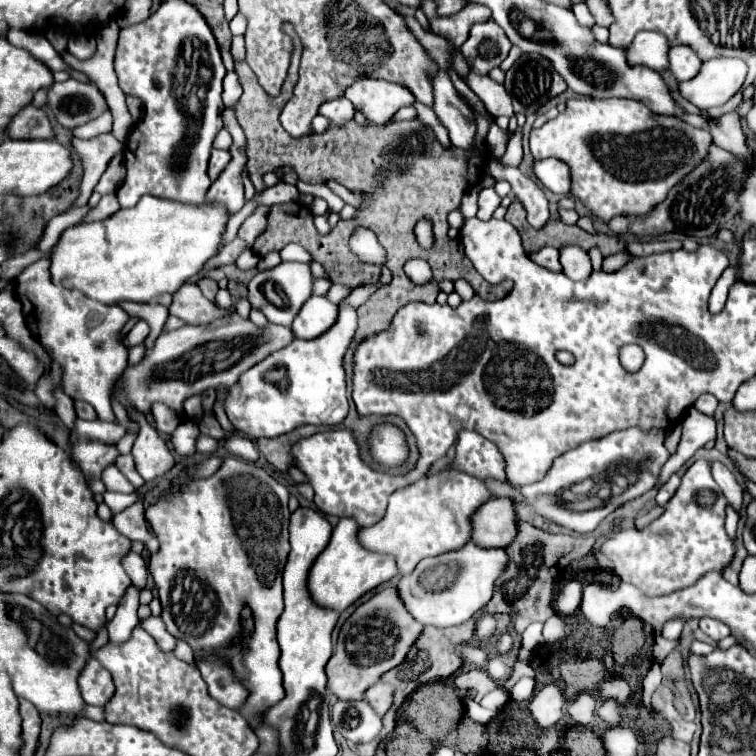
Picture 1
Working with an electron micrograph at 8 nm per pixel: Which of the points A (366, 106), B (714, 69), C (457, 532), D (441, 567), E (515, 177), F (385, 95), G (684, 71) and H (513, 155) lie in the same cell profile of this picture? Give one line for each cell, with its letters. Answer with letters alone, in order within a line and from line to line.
A F
B
C
D
E
G
H

